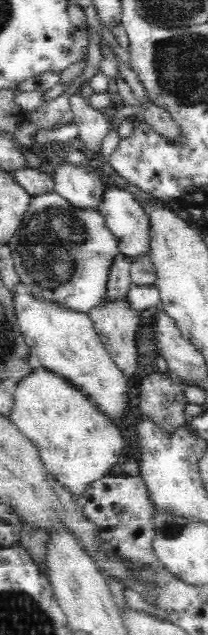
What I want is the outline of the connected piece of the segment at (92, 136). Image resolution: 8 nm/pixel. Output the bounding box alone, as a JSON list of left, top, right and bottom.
[69,92,111,153]

